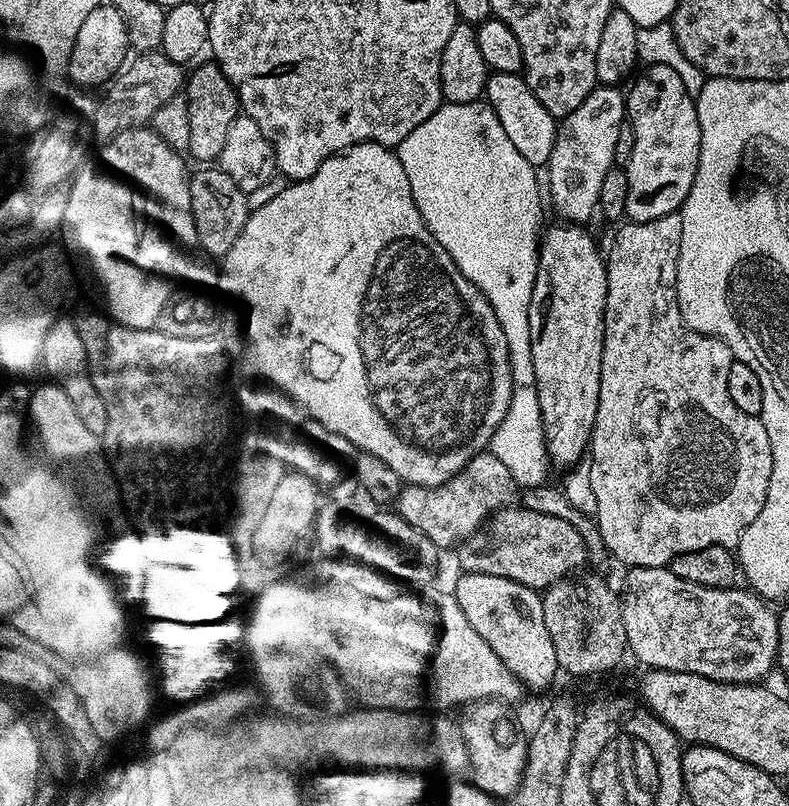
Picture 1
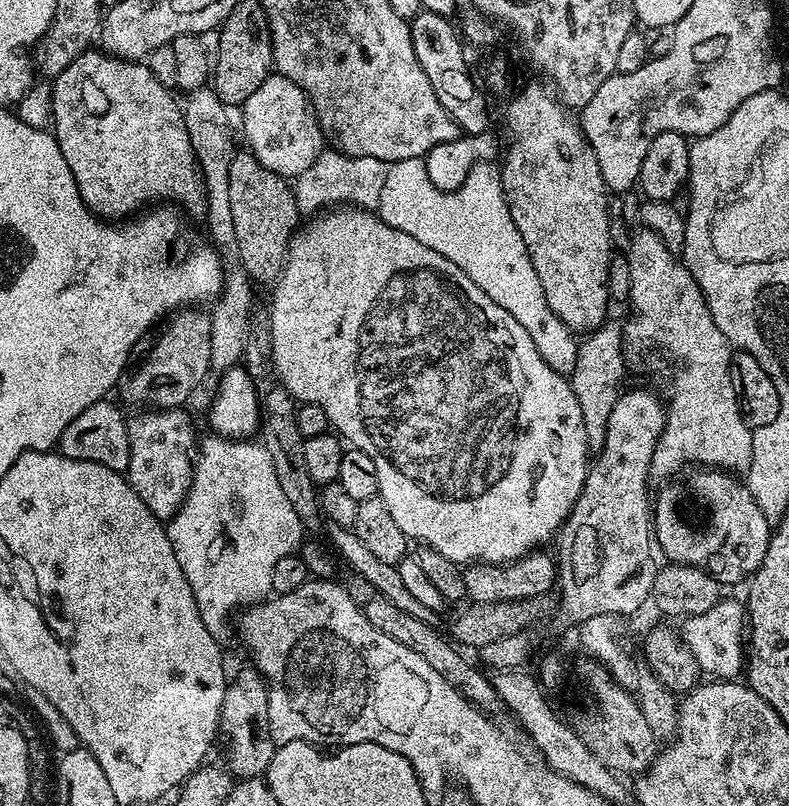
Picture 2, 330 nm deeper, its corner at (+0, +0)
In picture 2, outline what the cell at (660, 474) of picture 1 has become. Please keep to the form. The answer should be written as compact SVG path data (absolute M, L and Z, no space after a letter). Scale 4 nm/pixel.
M641 227L639 231L633 234L626 249L632 283L628 295L632 317L622 324L622 343L627 367L649 372L653 382L660 387L658 392L666 405L664 429L654 450L651 475L672 478L689 466L715 468L733 474L743 473L750 466L753 429L742 418L740 400L730 378L734 349L722 330L714 326L714 318L710 318L710 306L706 306L706 298L683 259L649 228Z

